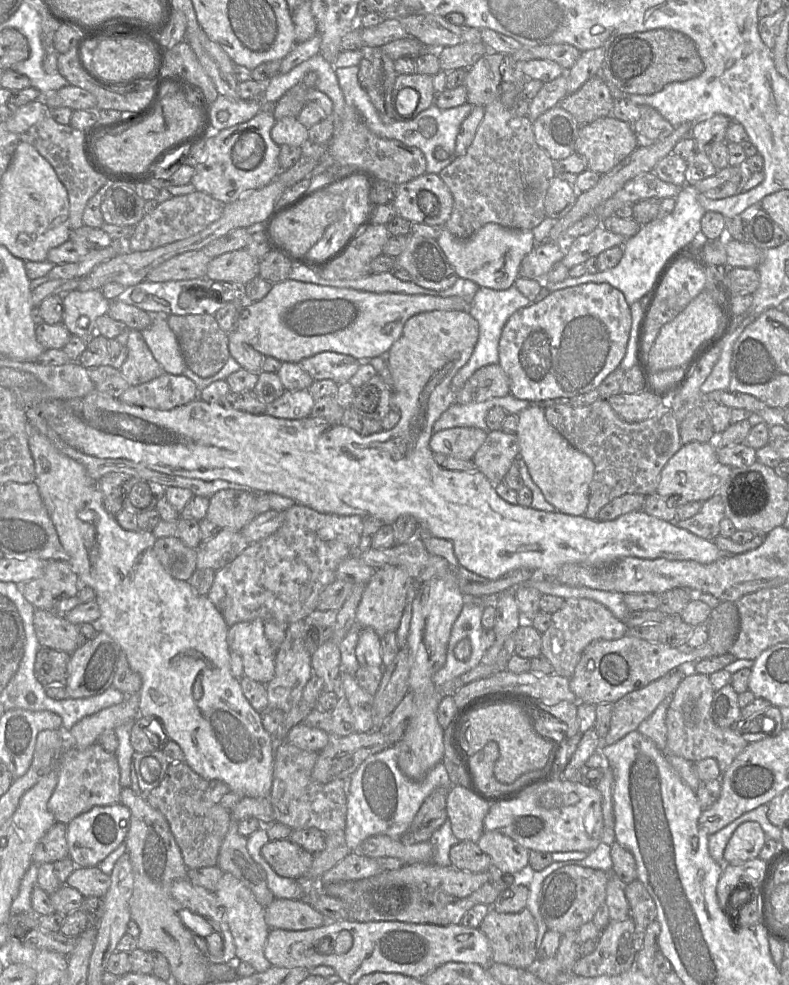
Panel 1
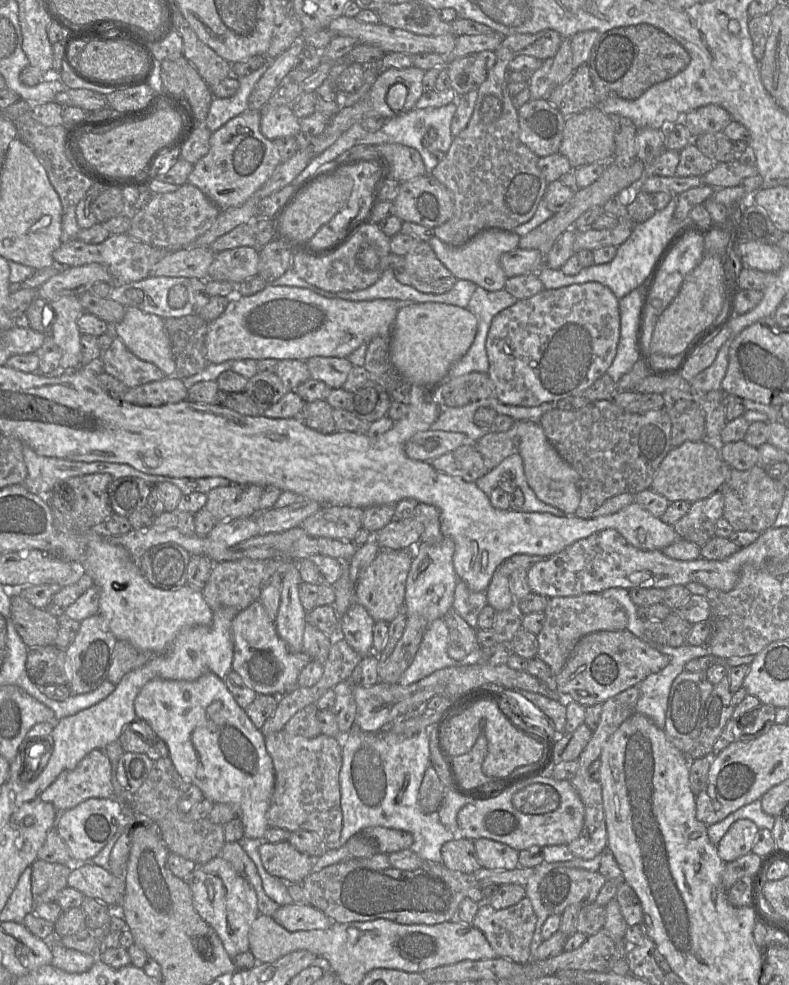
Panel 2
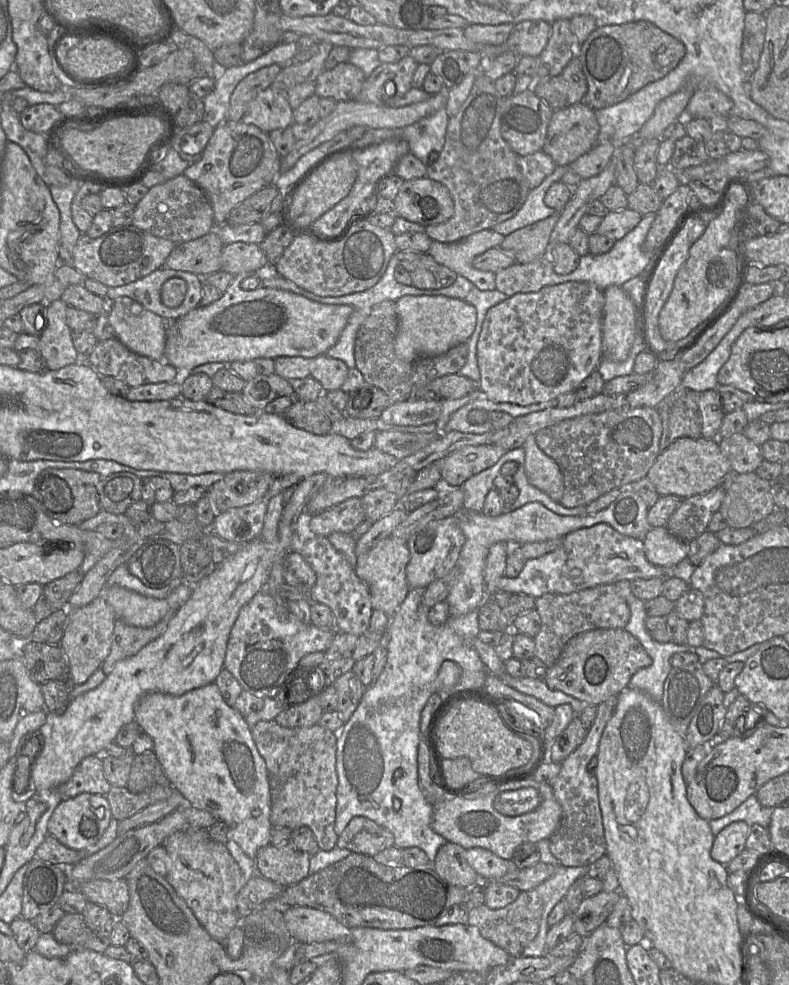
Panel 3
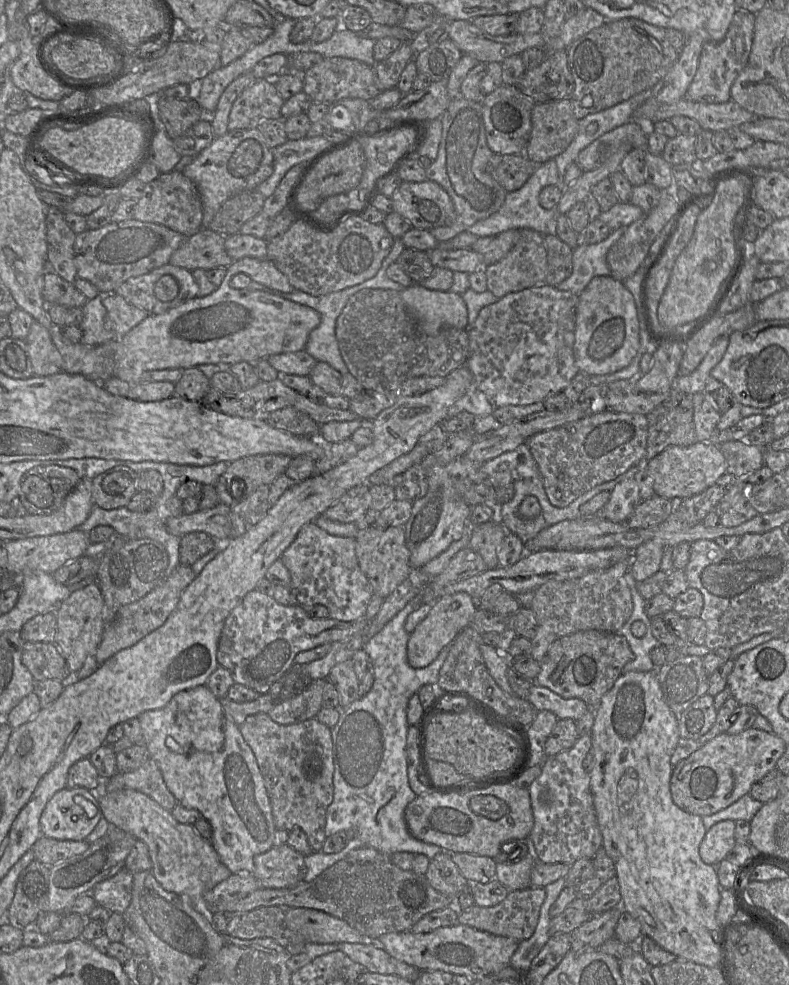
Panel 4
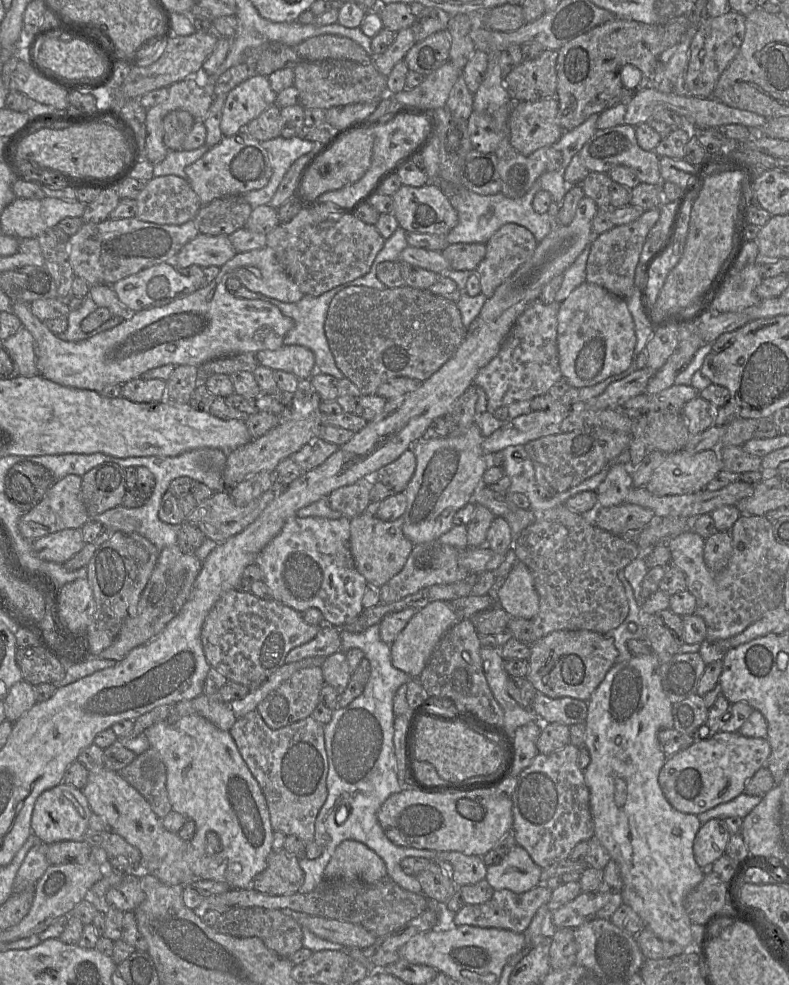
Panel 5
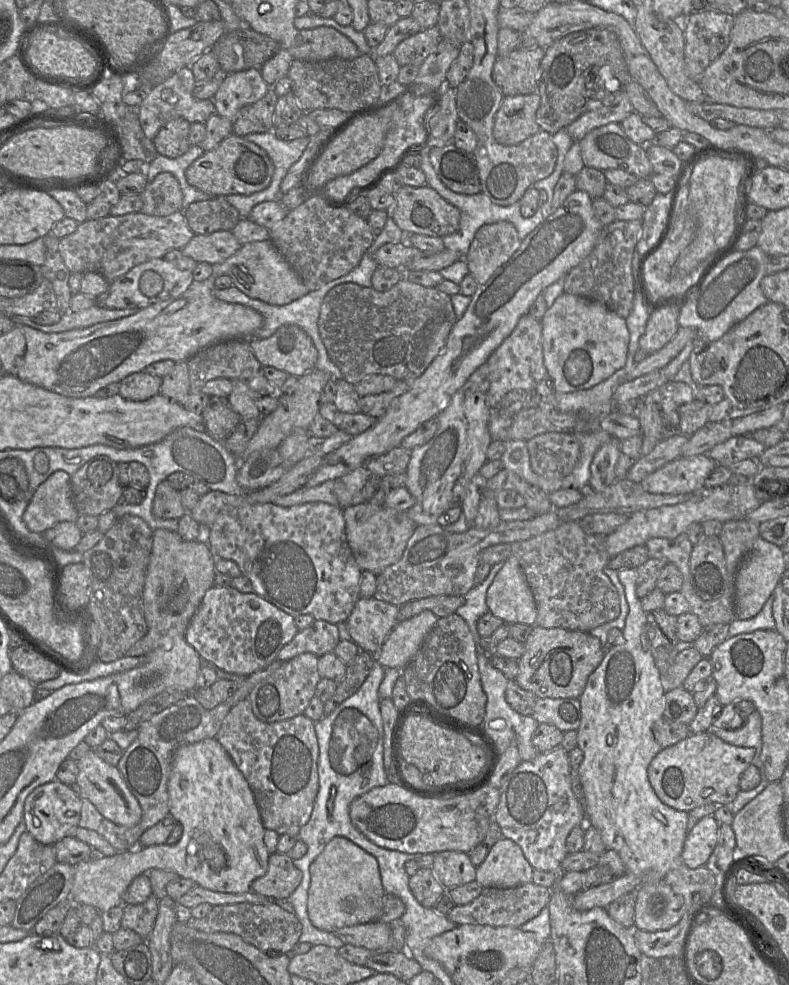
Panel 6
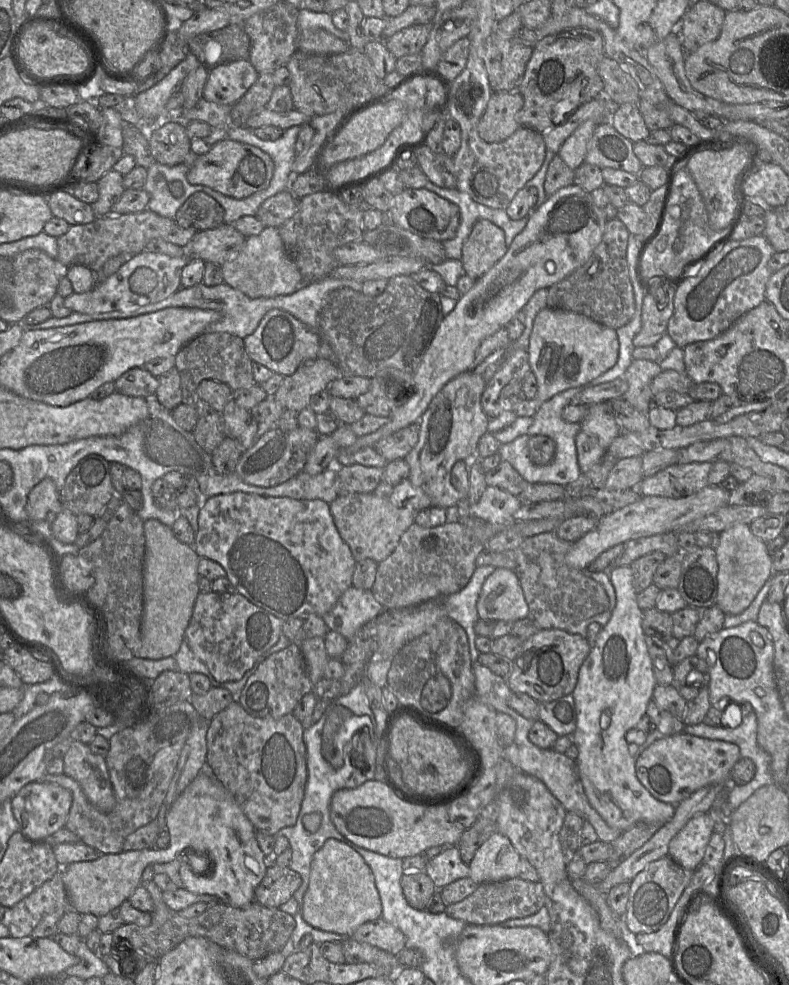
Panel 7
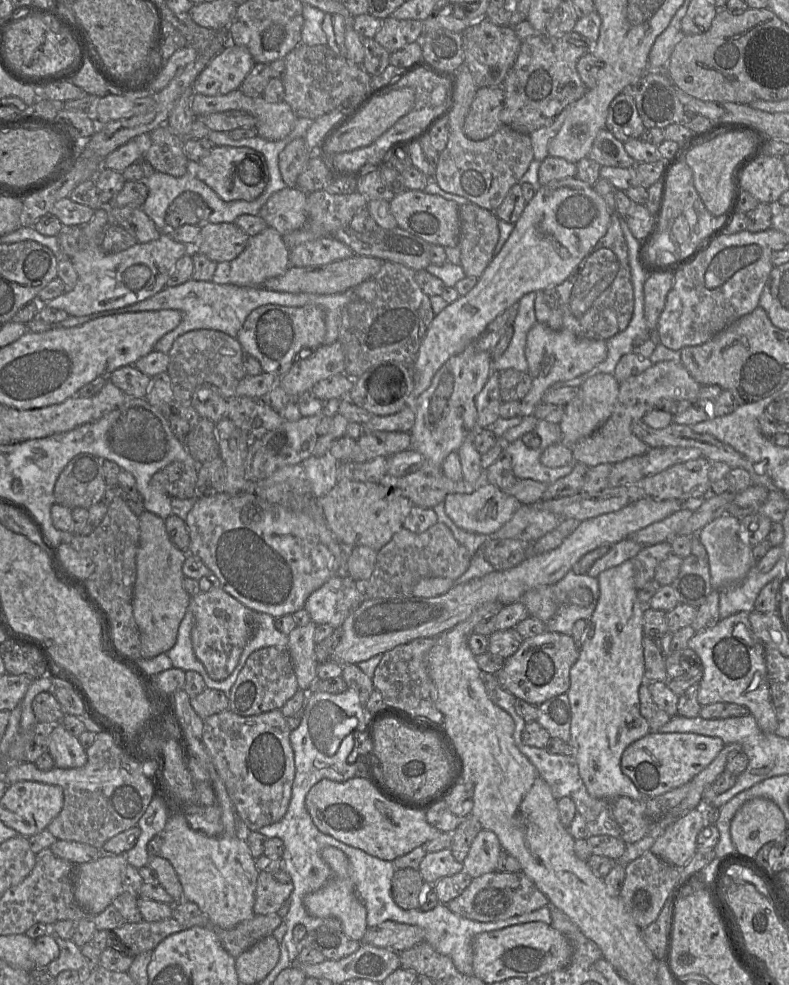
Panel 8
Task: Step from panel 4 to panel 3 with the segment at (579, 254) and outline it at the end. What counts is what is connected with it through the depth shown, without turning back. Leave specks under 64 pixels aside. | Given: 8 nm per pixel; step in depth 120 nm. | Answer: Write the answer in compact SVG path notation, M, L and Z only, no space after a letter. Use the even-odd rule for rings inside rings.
M656 213L643 215L638 225L623 238L617 240L608 252L599 255L589 253L587 255L580 256L579 265L573 272L566 275L560 275L555 272L553 275L553 285L571 281L585 281L594 283L598 288L604 290L611 285L622 286L626 281L635 276L640 275L642 277L659 248L659 246L657 246L652 253L646 253L643 251L643 244L655 219L655 215Z

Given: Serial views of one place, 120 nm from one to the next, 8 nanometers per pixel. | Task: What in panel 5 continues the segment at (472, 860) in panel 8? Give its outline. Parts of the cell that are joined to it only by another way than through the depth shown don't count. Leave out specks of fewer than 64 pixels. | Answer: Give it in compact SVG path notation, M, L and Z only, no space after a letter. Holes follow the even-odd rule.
M516 845L498 864L487 867L485 880L494 890L523 893L540 884L541 872L529 853Z

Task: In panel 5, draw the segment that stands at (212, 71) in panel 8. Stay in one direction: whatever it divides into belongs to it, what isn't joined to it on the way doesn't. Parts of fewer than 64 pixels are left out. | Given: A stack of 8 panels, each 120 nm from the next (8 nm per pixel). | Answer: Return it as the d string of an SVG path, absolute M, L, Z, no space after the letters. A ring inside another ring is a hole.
M256 74L238 84L226 95L220 123L223 135L237 134L274 104L276 96L264 75Z

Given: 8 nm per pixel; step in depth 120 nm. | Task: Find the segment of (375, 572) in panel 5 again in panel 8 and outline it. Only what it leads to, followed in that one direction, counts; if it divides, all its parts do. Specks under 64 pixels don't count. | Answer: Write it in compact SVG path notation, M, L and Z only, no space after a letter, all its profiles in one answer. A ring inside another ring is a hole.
M339 479L324 496L315 498L322 508L327 525L337 541L347 549L368 546L379 551L403 528L413 507L412 502L398 488L387 488L377 482Z

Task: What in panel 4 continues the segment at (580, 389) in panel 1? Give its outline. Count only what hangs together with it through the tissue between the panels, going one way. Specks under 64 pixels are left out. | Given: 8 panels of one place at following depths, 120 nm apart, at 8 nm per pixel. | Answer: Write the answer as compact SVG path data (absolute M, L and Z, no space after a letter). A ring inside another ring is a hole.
M543 283L509 293L480 310L468 332L469 355L466 365L474 383L495 408L543 402L548 396L563 392L580 372L573 351L578 301L578 295Z

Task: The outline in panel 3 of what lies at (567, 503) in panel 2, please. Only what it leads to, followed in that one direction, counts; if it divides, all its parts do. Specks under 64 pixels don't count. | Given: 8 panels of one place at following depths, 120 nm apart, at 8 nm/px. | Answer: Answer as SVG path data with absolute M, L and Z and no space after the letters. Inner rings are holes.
M530 435L523 447L529 483L559 503L564 494L564 478L559 466L539 448L535 435Z

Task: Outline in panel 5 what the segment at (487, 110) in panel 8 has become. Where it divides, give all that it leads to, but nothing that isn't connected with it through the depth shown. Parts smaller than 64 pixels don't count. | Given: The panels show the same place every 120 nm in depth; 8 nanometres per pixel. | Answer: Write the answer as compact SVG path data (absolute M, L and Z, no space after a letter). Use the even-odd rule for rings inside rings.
M546 97L515 102L508 117L511 146L523 155L556 143L564 132L558 124L558 100Z

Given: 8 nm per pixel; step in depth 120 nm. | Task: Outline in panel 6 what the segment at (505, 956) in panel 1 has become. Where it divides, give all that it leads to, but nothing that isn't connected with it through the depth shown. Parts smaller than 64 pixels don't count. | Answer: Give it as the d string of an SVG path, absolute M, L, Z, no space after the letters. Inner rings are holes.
M533 882L512 888L485 887L472 902L465 905L455 905L448 913L448 918L456 925L480 924L520 928L523 924L536 917L548 905L550 897L551 889Z

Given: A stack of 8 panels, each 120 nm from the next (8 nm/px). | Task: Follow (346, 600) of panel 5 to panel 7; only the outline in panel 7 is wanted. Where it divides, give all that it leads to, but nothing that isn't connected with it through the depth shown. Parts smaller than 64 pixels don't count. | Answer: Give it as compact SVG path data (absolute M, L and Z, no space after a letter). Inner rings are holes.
M241 491L208 497L200 507L198 530L195 533L195 540L192 546L200 558L210 559L223 567L226 572L225 577L238 594L245 597L255 606L264 609L283 621L290 618L305 619L310 614L323 616L329 612L343 593L352 586L352 577L356 564L350 547L342 539L335 526L329 504L320 499L306 500L289 497L271 497Z

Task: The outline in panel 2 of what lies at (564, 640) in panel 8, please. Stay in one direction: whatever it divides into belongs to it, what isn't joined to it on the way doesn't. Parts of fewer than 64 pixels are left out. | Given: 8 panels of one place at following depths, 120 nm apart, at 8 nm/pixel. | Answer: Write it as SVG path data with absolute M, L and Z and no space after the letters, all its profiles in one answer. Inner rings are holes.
M629 630L597 631L582 637L560 673L554 676L556 691L570 695L583 706L603 704L617 694L639 685L647 676L664 669L669 657Z

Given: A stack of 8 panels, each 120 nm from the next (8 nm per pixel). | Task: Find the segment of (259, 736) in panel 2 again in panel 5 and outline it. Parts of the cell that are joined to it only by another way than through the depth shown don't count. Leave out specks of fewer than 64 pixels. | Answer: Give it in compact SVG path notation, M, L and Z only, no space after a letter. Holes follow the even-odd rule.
M189 715L180 718L174 723L168 723L166 720L159 721L145 731L143 731L149 741L150 747L154 748L162 758L166 767L166 789L168 798L172 806L172 811L185 816L188 820L195 823L196 829L193 838L187 843L187 850L184 854L184 860L188 863L190 869L197 879L213 880L228 884L231 889L246 889L249 888L255 876L263 872L267 867L267 862L272 850L273 833L271 826L270 814L267 807L267 802L262 789L257 780L252 775L247 764L243 760L234 739L229 731L223 731L213 725L207 719L198 715ZM208 832L215 832L222 843L222 850L214 855L207 855L206 853L206 835Z

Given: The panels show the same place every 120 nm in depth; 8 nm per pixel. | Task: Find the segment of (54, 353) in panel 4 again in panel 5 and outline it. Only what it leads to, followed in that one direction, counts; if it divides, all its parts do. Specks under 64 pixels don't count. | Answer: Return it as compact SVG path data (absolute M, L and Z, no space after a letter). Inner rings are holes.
M20 328L14 335L3 340L3 343L13 354L21 376L33 377L38 375L35 340L26 328Z

